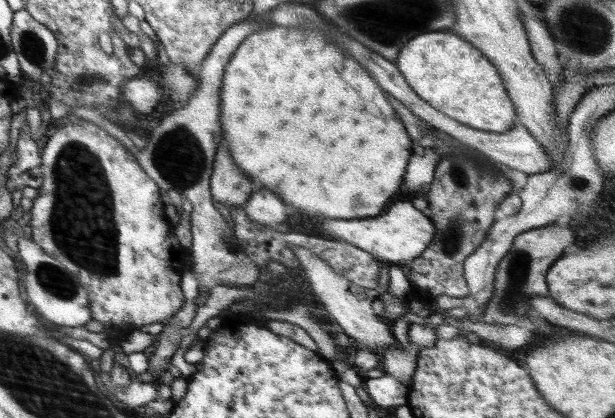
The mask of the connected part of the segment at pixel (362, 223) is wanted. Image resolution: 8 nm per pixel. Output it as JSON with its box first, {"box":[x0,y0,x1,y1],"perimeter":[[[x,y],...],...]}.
{"box":[323,201,435,264],"perimeter":[[[399,201],[387,213],[373,219],[325,219],[323,231],[335,239],[345,239],[385,263],[410,264],[419,257],[435,237],[435,228],[427,212],[416,209],[407,201]]]}

